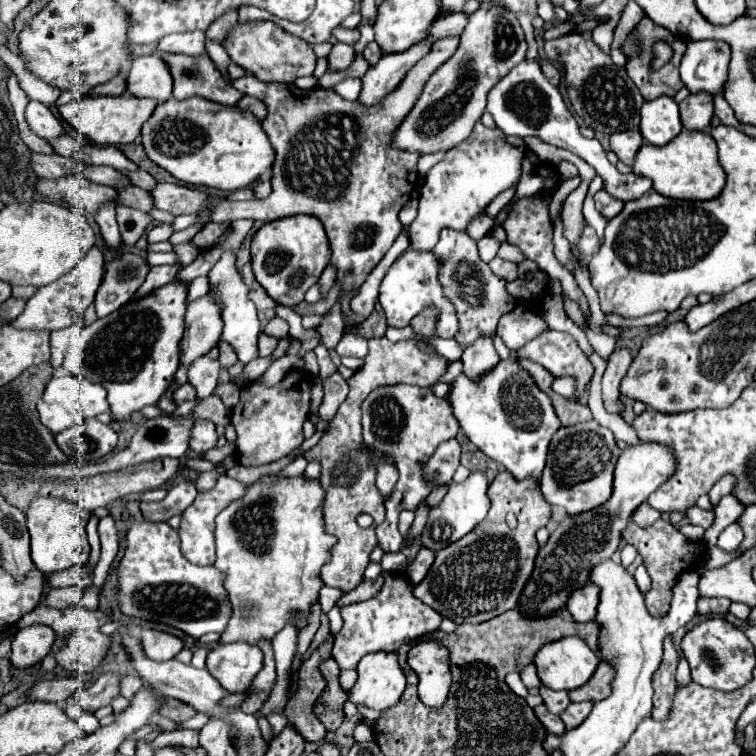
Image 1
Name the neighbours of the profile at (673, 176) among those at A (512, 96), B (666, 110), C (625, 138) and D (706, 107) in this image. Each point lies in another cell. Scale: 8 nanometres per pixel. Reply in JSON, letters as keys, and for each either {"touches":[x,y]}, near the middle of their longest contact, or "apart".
{"A":{"touches":[645,176]},"B":{"touches":[664,144]},"C":{"touches":[637,153]},"D":{"touches":[695,130]}}

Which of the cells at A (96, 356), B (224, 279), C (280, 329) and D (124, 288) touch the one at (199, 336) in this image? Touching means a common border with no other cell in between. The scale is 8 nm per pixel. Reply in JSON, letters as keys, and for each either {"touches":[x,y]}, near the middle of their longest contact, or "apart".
{"A":{"touches":[182,334]},"B":{"touches":[219,313]},"C":"apart","D":"apart"}

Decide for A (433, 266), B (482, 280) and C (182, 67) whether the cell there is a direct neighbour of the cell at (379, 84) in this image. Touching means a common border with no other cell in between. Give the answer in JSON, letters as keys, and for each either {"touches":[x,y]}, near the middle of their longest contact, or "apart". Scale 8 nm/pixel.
{"A":"apart","B":"apart","C":"apart"}

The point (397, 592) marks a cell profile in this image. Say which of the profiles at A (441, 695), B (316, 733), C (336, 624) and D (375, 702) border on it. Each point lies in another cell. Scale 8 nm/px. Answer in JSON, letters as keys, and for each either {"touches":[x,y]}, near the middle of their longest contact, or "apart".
{"A":{"touches":[419,637]},"B":{"touches":[332,646]},"C":{"touches":[343,621]},"D":{"touches":[372,652]}}

